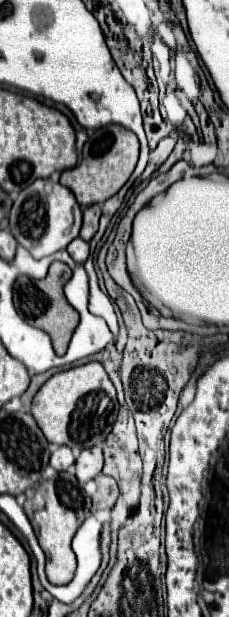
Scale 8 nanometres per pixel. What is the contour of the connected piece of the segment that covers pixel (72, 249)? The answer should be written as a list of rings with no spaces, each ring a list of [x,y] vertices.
[[[77,237],[77,239],[73,239],[73,241],[69,243],[67,251],[69,251],[69,255],[73,257],[75,263],[85,263],[87,257],[89,257],[89,243],[83,241],[81,237]]]

